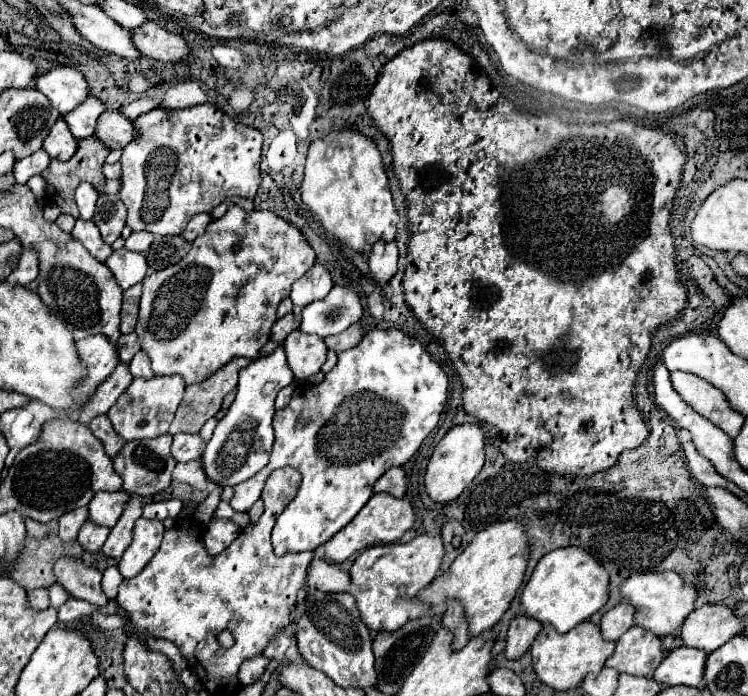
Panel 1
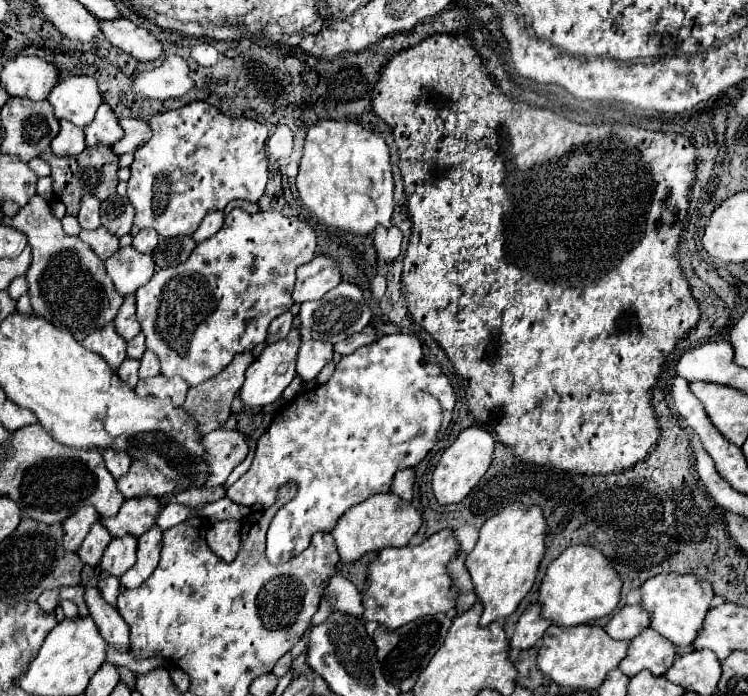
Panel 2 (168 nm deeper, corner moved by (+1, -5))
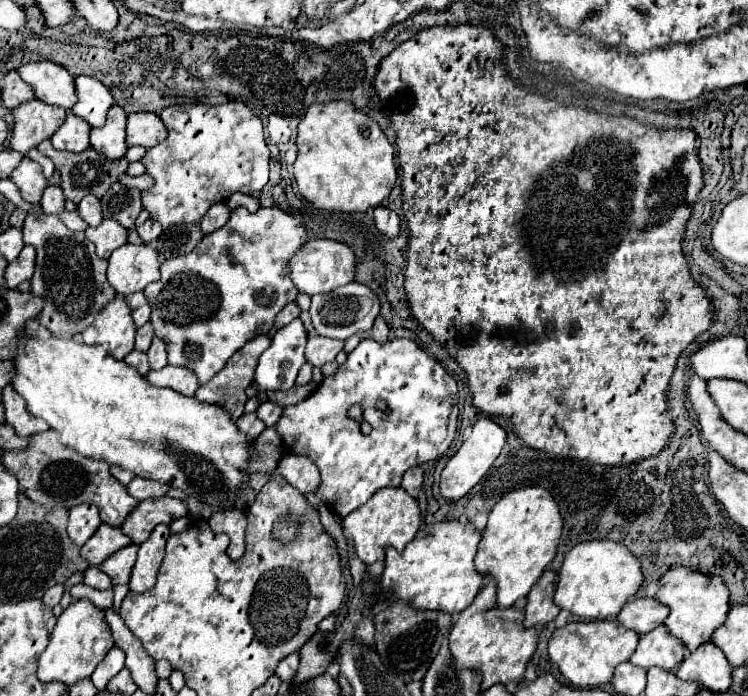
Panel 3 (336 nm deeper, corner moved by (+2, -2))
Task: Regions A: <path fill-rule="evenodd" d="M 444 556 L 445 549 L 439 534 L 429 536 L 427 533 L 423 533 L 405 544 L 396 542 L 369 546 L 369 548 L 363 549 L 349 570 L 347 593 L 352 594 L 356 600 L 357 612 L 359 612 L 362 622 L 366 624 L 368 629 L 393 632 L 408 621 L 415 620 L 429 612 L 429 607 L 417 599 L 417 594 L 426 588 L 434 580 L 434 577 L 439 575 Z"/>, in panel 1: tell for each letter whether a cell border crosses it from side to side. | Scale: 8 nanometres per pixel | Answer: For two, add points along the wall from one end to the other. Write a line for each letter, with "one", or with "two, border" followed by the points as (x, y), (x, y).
A: one

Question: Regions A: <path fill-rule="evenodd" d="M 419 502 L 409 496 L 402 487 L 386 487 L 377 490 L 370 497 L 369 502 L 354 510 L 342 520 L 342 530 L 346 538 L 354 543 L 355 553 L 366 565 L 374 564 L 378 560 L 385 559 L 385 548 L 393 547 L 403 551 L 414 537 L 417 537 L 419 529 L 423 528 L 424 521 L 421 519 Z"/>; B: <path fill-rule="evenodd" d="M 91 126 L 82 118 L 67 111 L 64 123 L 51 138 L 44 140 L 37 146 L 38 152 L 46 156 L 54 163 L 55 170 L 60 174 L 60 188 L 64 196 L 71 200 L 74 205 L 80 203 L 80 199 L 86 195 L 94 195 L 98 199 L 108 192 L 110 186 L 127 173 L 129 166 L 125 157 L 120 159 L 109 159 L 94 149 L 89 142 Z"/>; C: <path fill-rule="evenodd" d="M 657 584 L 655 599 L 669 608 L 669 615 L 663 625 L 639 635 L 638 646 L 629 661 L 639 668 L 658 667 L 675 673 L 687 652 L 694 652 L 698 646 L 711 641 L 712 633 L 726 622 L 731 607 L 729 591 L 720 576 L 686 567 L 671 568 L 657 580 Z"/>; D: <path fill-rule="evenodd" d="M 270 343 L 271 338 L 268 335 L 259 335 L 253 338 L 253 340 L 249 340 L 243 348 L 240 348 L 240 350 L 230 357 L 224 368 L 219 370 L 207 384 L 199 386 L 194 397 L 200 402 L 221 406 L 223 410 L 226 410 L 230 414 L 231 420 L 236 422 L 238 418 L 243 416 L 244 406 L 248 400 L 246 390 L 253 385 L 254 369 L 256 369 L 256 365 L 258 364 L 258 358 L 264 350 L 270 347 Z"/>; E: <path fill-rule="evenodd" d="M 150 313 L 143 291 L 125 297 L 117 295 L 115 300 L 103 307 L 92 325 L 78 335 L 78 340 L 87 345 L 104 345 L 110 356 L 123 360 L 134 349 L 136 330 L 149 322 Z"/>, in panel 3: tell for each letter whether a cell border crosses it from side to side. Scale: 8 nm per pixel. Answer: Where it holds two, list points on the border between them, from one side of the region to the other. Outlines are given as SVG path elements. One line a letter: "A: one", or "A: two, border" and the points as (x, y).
A: one
B: two, border (50, 139), (50, 142), (55, 147), (62, 150), (82, 151), (91, 145)
C: two, border (663, 624), (683, 643), (686, 652)
D: one
E: two, border (124, 297), (123, 299), (129, 307), (136, 329)

